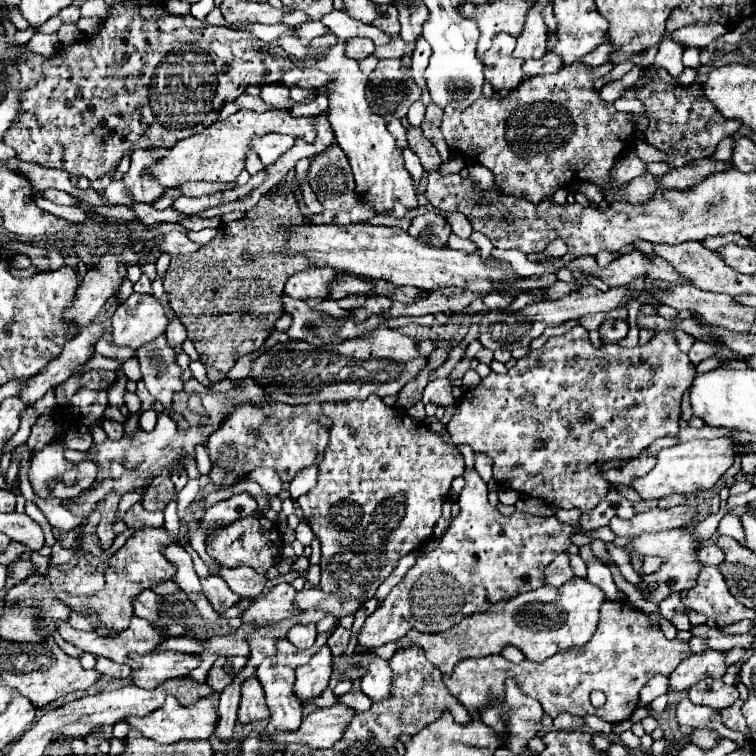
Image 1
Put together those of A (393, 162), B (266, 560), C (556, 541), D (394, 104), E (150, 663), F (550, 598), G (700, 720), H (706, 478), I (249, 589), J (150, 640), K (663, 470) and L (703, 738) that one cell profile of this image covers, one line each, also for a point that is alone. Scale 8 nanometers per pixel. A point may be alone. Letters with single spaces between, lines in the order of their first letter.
A
B
C
D
E
F
G
H K
I
J
L

